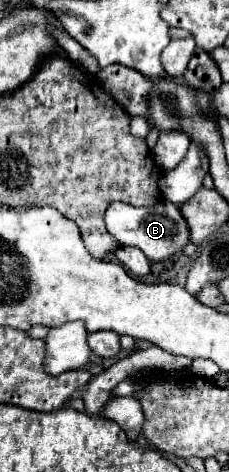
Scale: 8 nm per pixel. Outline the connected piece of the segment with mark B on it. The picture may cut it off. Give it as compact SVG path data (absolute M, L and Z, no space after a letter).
M161 200L157 206L149 206L149 208L135 208L135 206L123 204L123 202L113 202L107 208L105 224L107 224L107 230L121 244L137 246L147 256L147 260L151 260L151 262L171 260L177 254L181 254L183 248L191 242L189 226L185 224L181 210L175 204L165 202L165 200Z

